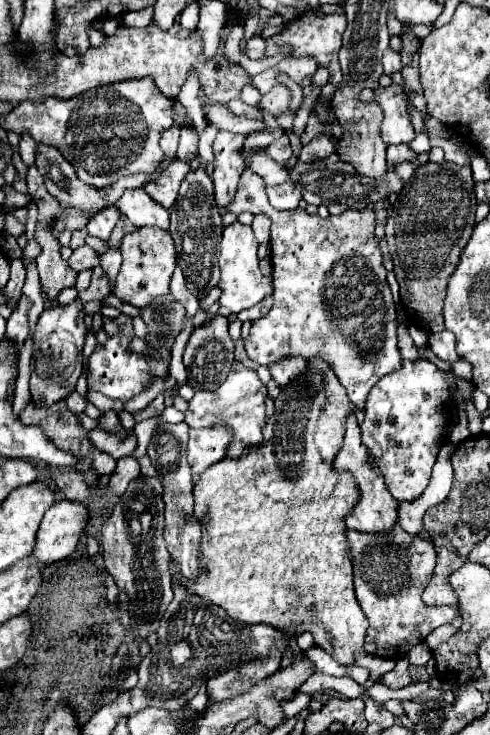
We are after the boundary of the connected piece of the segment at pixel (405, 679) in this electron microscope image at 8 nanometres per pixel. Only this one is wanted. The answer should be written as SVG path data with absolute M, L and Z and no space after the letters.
M407 658L397 660L397 668L391 670L391 672L387 672L381 682L383 682L385 686L393 688L393 690L409 686L409 684L411 684L411 676L409 676L409 662L407 662Z

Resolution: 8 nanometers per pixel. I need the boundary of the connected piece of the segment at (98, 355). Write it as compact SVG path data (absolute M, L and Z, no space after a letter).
M121 314L119 318L115 318L119 332L115 336L109 336L105 340L105 344L97 344L97 348L93 350L91 358L89 358L89 390L97 390L113 400L121 400L127 402L133 396L137 396L143 390L143 384L149 380L149 366L147 362L139 356L139 354L131 354L127 350L133 334L133 324L131 324L131 316Z

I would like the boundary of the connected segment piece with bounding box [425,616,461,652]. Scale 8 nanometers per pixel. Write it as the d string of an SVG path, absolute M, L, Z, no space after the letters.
M457 616L451 624L445 624L445 626L441 626L439 630L435 630L425 642L427 642L427 646L429 646L429 650L433 652L441 642L447 642L457 630L459 630L459 626L461 626L461 616Z

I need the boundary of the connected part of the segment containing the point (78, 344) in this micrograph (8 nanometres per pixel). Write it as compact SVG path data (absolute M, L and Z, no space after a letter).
M75 298L67 306L53 306L43 310L37 330L35 330L35 348L31 362L31 396L39 404L53 404L59 398L67 398L77 384L77 378L83 372L83 342L85 342L85 310L83 302Z

